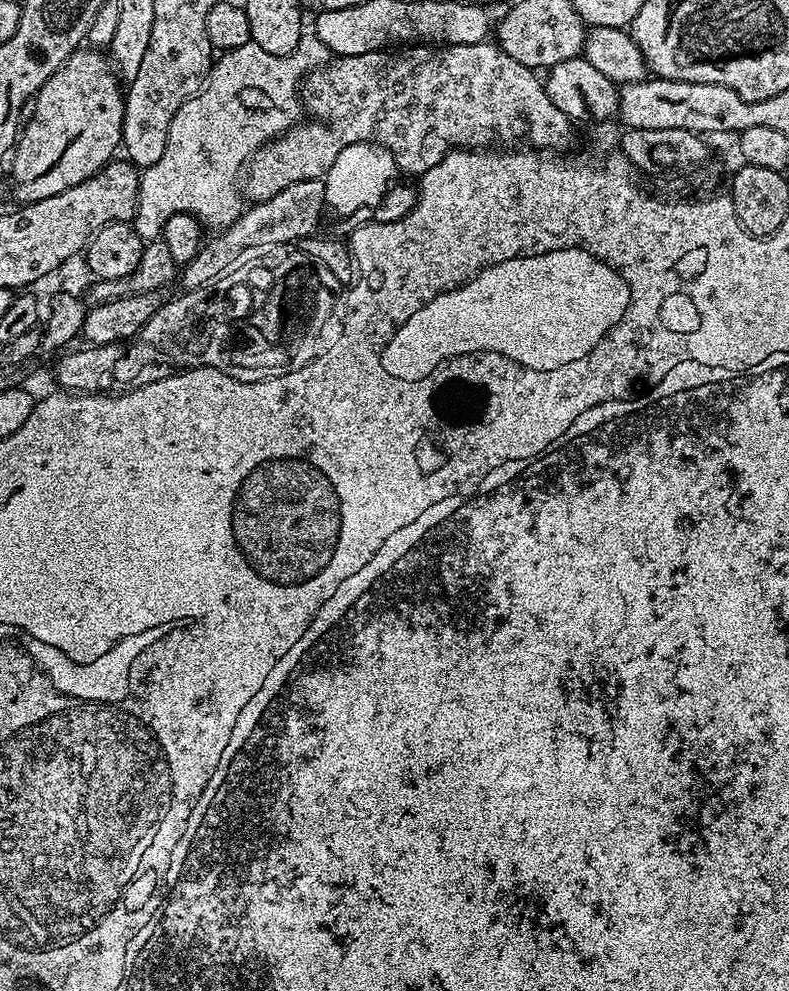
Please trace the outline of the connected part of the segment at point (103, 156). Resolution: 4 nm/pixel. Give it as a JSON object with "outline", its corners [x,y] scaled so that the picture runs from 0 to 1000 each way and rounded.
{"outline":[[[103,46],[46,94],[48,107],[44,116],[29,126],[24,134],[15,161],[15,194],[27,207],[42,206],[53,200],[79,196],[99,184],[109,184],[148,156],[155,145],[155,123],[157,122],[157,98],[153,82],[131,51],[115,46]]]}

